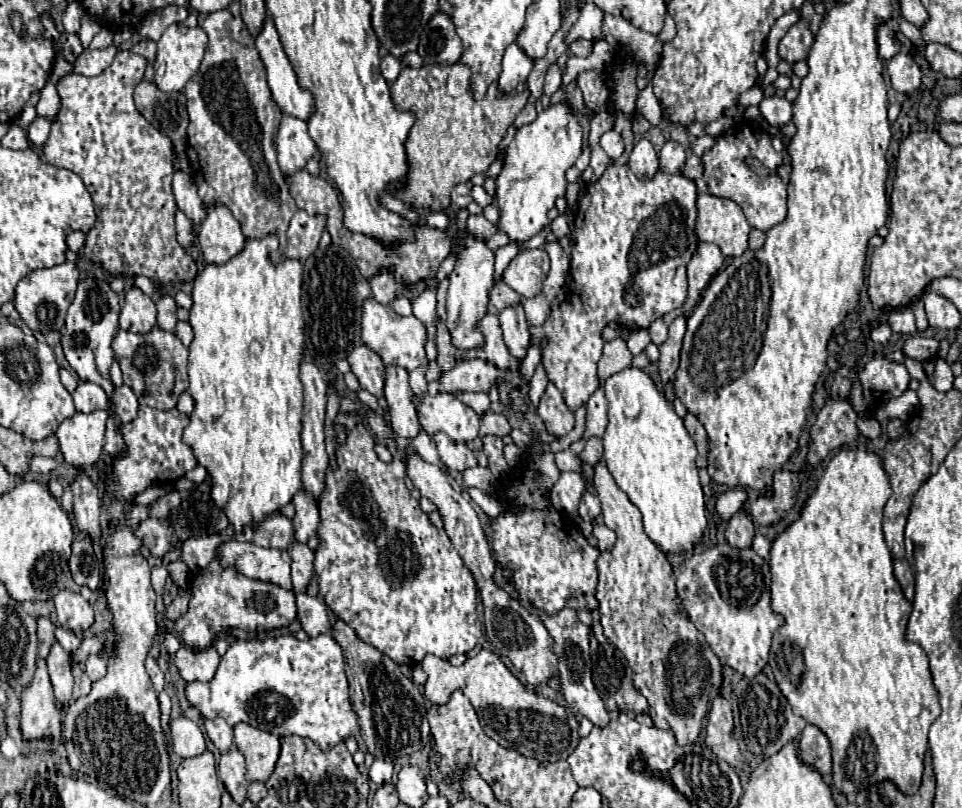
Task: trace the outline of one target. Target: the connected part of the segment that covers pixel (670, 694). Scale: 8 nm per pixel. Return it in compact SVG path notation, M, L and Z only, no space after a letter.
M598 462L594 468L594 486L598 492L598 498L602 502L602 514L604 524L616 532L618 540L616 546L600 554L598 558L598 610L602 616L602 628L604 636L610 644L614 644L624 658L628 660L628 666L632 670L634 688L648 700L650 704L650 716L654 720L654 726L660 730L668 730L674 734L678 744L706 744L706 720L710 712L710 704L714 696L720 694L722 684L722 664L718 656L712 652L712 648L706 644L706 638L702 632L696 630L696 626L690 622L682 608L682 600L678 600L676 594L676 578L674 570L668 562L668 558L656 548L656 544L646 536L642 526L642 514L638 508L628 500L628 496L614 484L614 478L610 476L606 462Z

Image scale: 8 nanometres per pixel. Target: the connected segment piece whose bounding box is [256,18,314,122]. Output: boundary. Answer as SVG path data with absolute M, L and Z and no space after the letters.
M266 18L264 26L262 26L262 32L256 36L256 48L260 52L260 58L266 66L266 74L268 74L268 86L270 86L270 92L274 96L274 102L278 104L278 108L282 110L282 114L288 114L288 116L294 116L294 118L300 118L304 122L310 120L310 116L314 114L314 94L306 88L302 88L298 84L298 76L282 48L282 42L278 38L278 32L276 32L276 26L270 18Z

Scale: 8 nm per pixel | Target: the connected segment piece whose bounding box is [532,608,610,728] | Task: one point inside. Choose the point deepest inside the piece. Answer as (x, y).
(571, 637)

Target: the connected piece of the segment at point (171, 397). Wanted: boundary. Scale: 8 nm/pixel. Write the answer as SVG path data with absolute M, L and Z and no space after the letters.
M154 328L148 334L118 330L116 338L112 340L112 350L120 364L124 384L132 388L140 404L158 410L176 408L178 396L188 390L188 349L178 340L176 334L160 328Z

